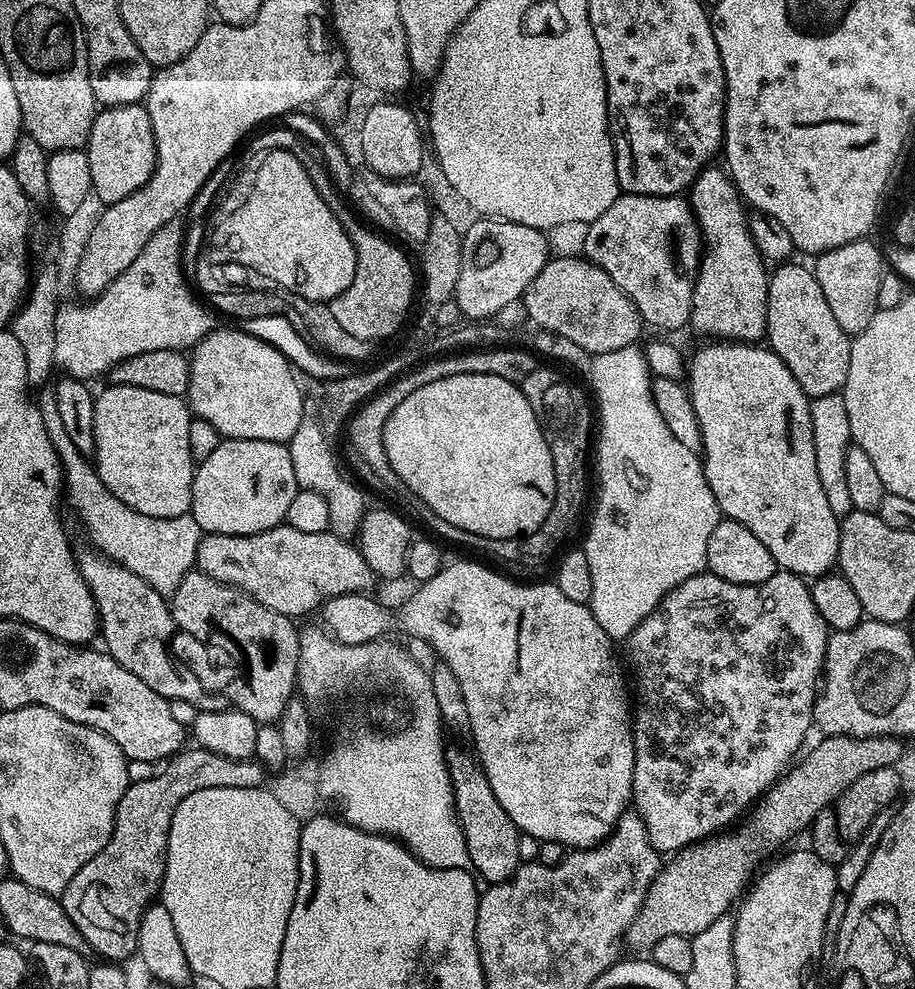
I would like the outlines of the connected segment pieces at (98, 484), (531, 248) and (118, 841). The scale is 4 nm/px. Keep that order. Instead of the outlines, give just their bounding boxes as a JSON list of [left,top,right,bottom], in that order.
[[38,390,202,597],[454,218,550,322],[62,746,266,962]]

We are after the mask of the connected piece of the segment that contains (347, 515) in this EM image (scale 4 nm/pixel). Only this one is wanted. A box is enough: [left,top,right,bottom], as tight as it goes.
[287,414,366,538]

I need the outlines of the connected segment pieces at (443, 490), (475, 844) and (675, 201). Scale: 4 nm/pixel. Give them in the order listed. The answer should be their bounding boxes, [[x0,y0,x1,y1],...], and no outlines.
[[382,374,552,536],[444,747,522,885],[583,192,702,332]]

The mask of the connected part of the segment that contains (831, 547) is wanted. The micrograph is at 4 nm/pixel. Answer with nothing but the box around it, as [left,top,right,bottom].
[686,342,841,578]

